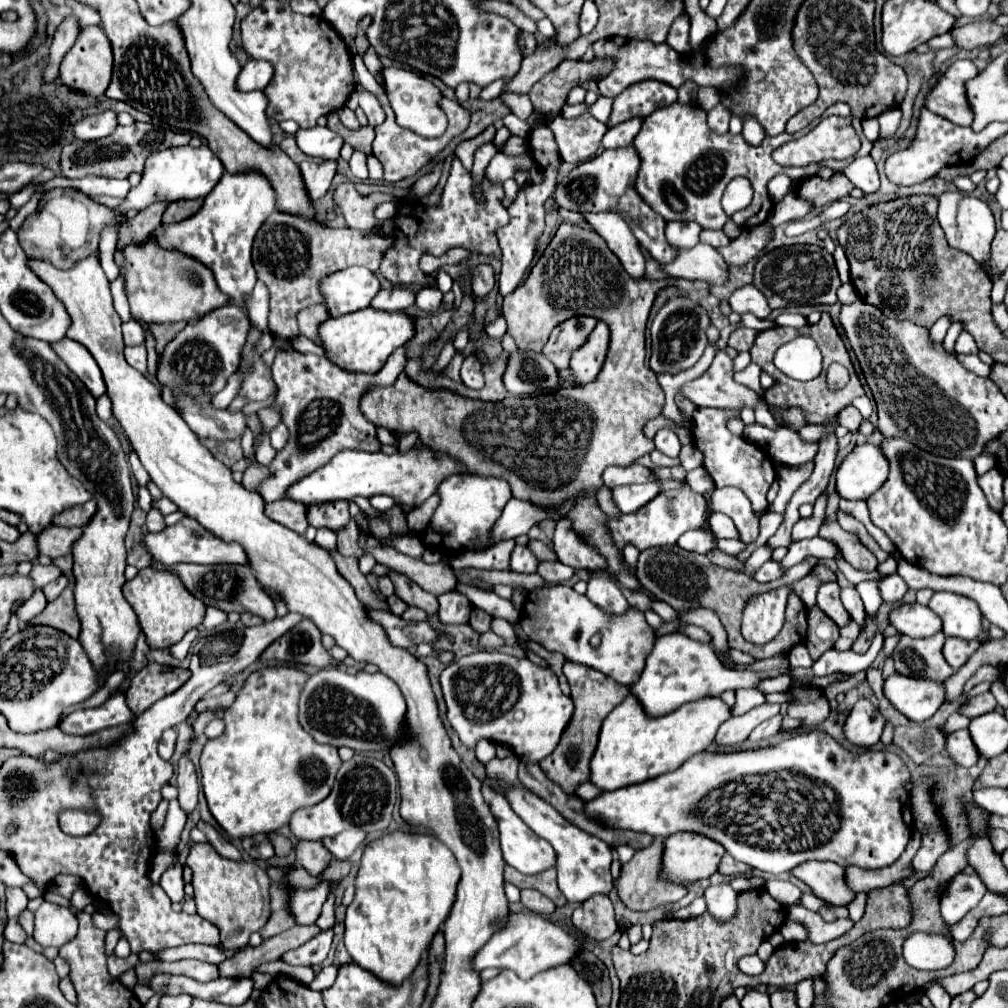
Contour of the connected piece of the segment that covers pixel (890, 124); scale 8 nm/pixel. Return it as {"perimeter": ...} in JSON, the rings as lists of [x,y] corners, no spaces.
{"perimeter":[[[891,108],[891,110],[885,110],[881,116],[879,116],[879,124],[881,124],[881,136],[887,138],[887,136],[893,136],[897,126],[899,126],[899,120],[901,120],[901,112],[897,108]]]}

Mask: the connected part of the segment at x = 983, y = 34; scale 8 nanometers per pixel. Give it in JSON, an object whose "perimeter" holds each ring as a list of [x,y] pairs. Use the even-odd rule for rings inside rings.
{"perimeter":[[[977,20],[967,26],[951,30],[957,46],[965,48],[965,50],[973,50],[979,46],[991,46],[1005,32],[1007,32],[1007,28],[1001,28],[991,20]]]}

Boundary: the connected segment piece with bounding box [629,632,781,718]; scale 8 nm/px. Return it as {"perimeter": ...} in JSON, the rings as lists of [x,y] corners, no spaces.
{"perimeter":[[[673,632],[659,636],[651,654],[647,656],[645,670],[641,678],[629,686],[631,694],[639,700],[643,712],[651,718],[665,716],[669,712],[675,712],[679,706],[687,702],[695,702],[709,696],[719,696],[725,690],[737,690],[737,688],[753,688],[763,678],[773,678],[781,672],[769,672],[769,674],[755,674],[755,672],[735,672],[723,666],[723,662],[713,652],[711,644],[701,644],[685,634]]]}

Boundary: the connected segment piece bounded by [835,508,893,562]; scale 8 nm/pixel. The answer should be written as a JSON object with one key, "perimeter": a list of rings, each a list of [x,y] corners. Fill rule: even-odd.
{"perimeter":[[[835,510],[835,518],[837,518],[837,522],[839,522],[839,526],[843,528],[843,530],[847,530],[847,532],[853,532],[875,556],[877,556],[877,560],[879,562],[885,562],[889,556],[893,556],[893,554],[889,554],[889,552],[885,552],[885,550],[881,550],[879,548],[879,544],[873,540],[873,536],[865,530],[865,526],[859,522],[859,520],[855,520],[855,518],[851,518],[849,514],[845,514],[843,510]]]}

